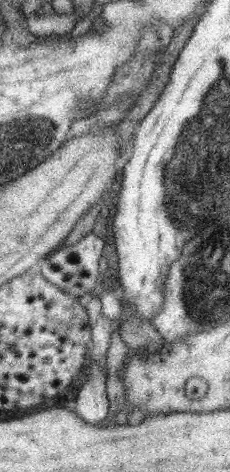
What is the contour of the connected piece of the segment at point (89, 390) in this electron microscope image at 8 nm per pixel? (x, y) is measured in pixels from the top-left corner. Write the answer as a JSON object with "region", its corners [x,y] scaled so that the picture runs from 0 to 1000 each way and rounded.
{"region":[[[413,771],[396,773],[391,784],[396,792],[361,809],[322,843],[322,871],[352,890],[417,900],[465,886],[461,790]]]}

